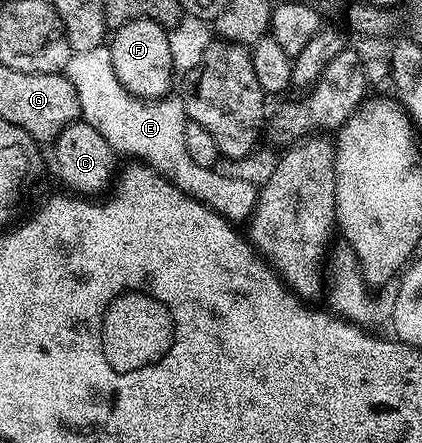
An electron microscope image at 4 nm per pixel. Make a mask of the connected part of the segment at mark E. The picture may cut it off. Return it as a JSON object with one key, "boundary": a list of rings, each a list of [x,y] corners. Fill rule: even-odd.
{"boundary":[[[105,44],[95,47],[93,51],[71,53],[64,70],[66,78],[76,87],[76,99],[80,99],[80,117],[87,121],[104,139],[108,139],[108,147],[112,147],[115,154],[128,153],[132,159],[143,159],[147,164],[157,169],[162,176],[168,178],[177,189],[184,191],[192,199],[204,203],[209,209],[214,209],[231,223],[245,222],[253,214],[258,204],[259,186],[245,181],[242,177],[226,178],[218,173],[217,168],[199,167],[192,163],[192,155],[188,155],[188,146],[184,143],[184,127],[187,123],[186,102],[181,96],[167,95],[157,99],[139,97],[122,82],[122,78],[114,70],[112,55]]]}

